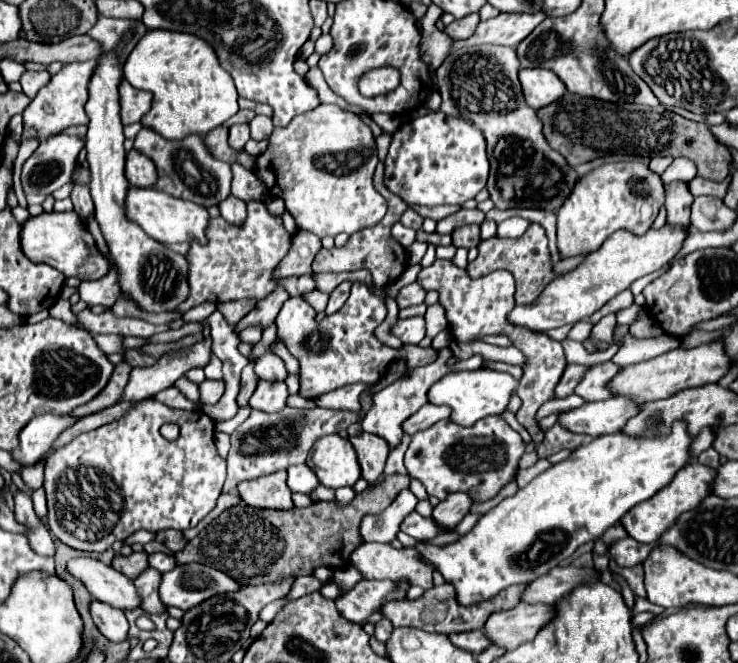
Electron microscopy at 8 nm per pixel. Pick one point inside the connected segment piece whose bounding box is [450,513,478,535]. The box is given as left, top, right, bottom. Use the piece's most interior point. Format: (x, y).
(467, 523)

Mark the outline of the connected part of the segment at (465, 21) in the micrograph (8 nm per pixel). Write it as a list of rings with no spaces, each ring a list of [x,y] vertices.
[[[474,13],[474,15],[466,15],[462,19],[454,19],[448,27],[446,27],[446,33],[452,37],[452,39],[466,39],[474,33],[476,25],[480,23],[480,15]]]

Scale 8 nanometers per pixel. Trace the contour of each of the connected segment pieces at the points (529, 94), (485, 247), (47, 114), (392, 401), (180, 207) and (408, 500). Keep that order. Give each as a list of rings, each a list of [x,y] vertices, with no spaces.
[[[520,69],[518,79],[522,85],[522,95],[526,105],[532,109],[540,109],[560,99],[566,91],[562,81],[548,69]]]
[[[532,223],[526,233],[518,239],[502,239],[502,237],[492,237],[492,239],[486,239],[486,241],[480,241],[478,245],[478,257],[468,263],[466,271],[470,277],[482,277],[482,275],[488,275],[496,269],[506,269],[514,275],[516,279],[516,305],[528,305],[532,303],[540,293],[542,289],[554,281],[558,275],[554,273],[552,269],[552,263],[550,263],[550,249],[548,249],[548,237],[546,237],[546,231],[542,225],[538,223]]]
[[[82,61],[82,63],[70,63],[64,65],[56,75],[52,75],[50,83],[38,91],[38,95],[30,101],[30,105],[24,109],[24,131],[22,141],[26,139],[48,139],[50,135],[62,133],[66,127],[72,125],[88,125],[88,115],[84,113],[84,103],[88,99],[88,81],[94,69],[94,61]]]
[[[446,346],[439,352],[438,359],[426,367],[414,367],[414,369],[408,369],[408,375],[396,379],[392,385],[380,389],[376,395],[374,395],[374,405],[372,409],[366,413],[366,417],[362,419],[362,429],[368,431],[368,433],[374,433],[374,435],[380,435],[388,441],[390,449],[396,447],[402,439],[402,421],[406,421],[412,413],[416,413],[422,405],[428,403],[426,399],[426,393],[430,389],[432,383],[436,383],[440,377],[444,377],[446,373],[450,371],[466,371],[466,369],[480,369],[482,367],[482,357],[480,355],[472,355],[470,359],[466,361],[458,361],[454,367],[446,367],[446,360],[452,356],[451,349]]]
[[[130,187],[130,191],[126,193],[126,217],[136,223],[138,227],[142,227],[144,233],[148,233],[152,239],[160,241],[160,243],[180,243],[180,241],[206,241],[204,237],[204,229],[208,225],[208,211],[202,205],[196,205],[192,201],[184,201],[184,199],[176,199],[172,195],[166,195],[158,189],[138,189],[138,187]]]
[[[410,489],[400,491],[400,495],[394,499],[394,503],[380,515],[370,515],[362,521],[360,531],[362,531],[362,539],[364,543],[376,541],[376,543],[390,543],[392,539],[396,539],[398,527],[402,523],[402,519],[414,511],[418,499]]]

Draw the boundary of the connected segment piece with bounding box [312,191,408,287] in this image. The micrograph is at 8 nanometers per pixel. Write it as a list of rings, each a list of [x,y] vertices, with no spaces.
[[[392,191],[384,193],[384,197],[388,199],[388,215],[374,227],[366,227],[354,235],[350,235],[348,243],[344,247],[332,247],[332,249],[320,249],[318,255],[314,257],[312,263],[312,271],[320,273],[320,271],[332,271],[332,273],[340,273],[340,271],[358,271],[358,269],[368,269],[372,273],[374,285],[382,287],[388,285],[390,281],[396,280],[402,271],[406,269],[406,251],[400,243],[396,243],[390,235],[390,227],[392,223],[396,223],[400,219],[400,215],[406,211],[406,203],[402,199],[398,199],[398,195],[394,195]]]

